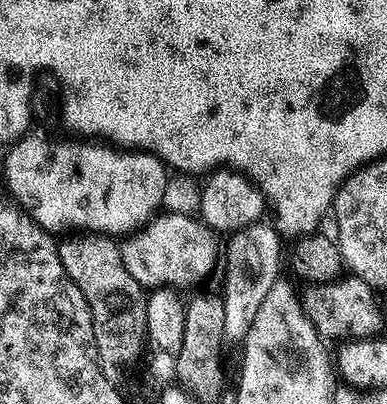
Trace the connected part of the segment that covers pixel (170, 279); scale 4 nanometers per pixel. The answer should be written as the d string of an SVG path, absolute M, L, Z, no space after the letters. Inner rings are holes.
M159 213L142 228L121 240L123 263L145 289L194 287L202 283L220 263L220 239L200 218Z

